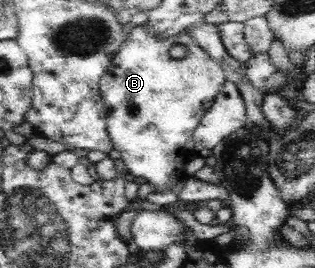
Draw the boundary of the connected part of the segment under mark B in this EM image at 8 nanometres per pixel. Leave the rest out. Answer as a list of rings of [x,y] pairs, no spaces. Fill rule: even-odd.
[[[149,23],[133,27],[117,55],[111,60],[108,72],[100,81],[100,92],[108,109],[107,131],[113,141],[113,148],[121,152],[127,168],[125,174],[129,178],[144,178],[147,184],[155,187],[153,193],[179,194],[185,178],[188,177],[184,169],[185,163],[193,155],[185,149],[185,144],[192,140],[192,134],[201,118],[214,104],[214,99],[226,81],[221,64],[199,48],[187,31],[162,40],[161,35],[155,35],[155,29]],[[175,43],[186,46],[187,56],[181,59],[169,57],[171,45]]]

